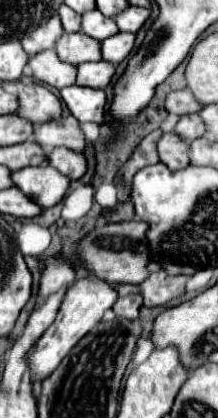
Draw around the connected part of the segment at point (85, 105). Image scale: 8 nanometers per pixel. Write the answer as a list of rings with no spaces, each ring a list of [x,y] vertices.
[[[71,85],[71,87],[63,87],[59,93],[61,93],[61,99],[65,101],[67,109],[79,123],[83,123],[83,121],[101,123],[103,121],[107,97],[101,89]]]

